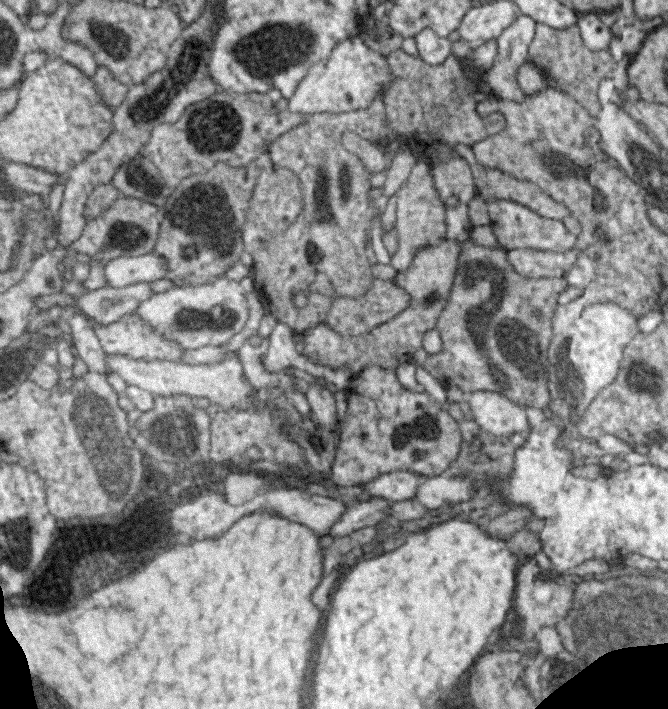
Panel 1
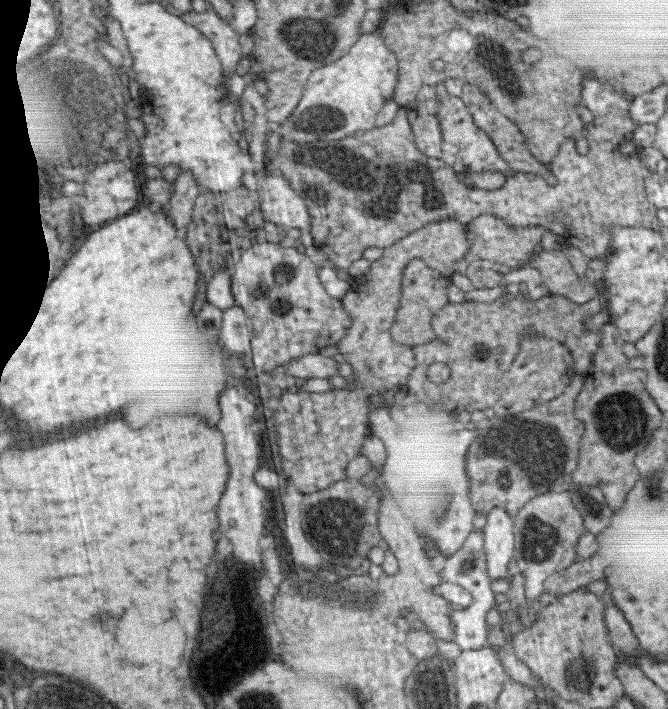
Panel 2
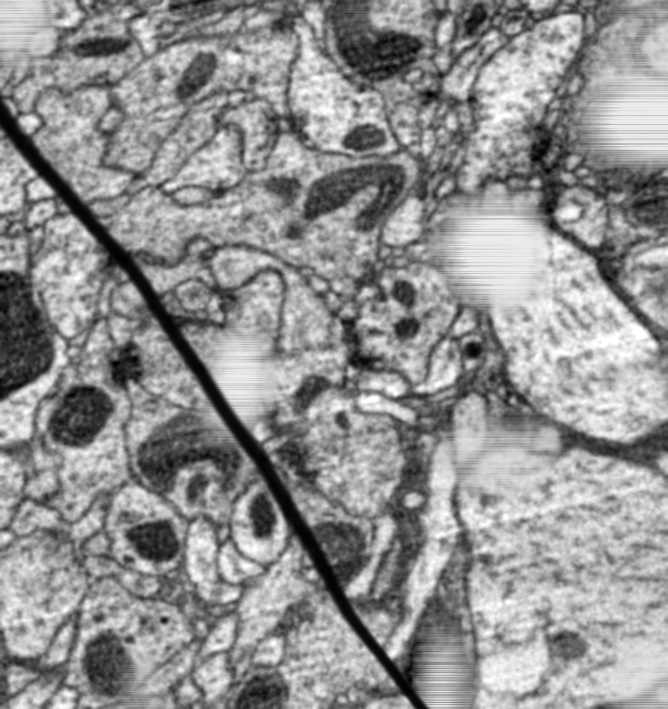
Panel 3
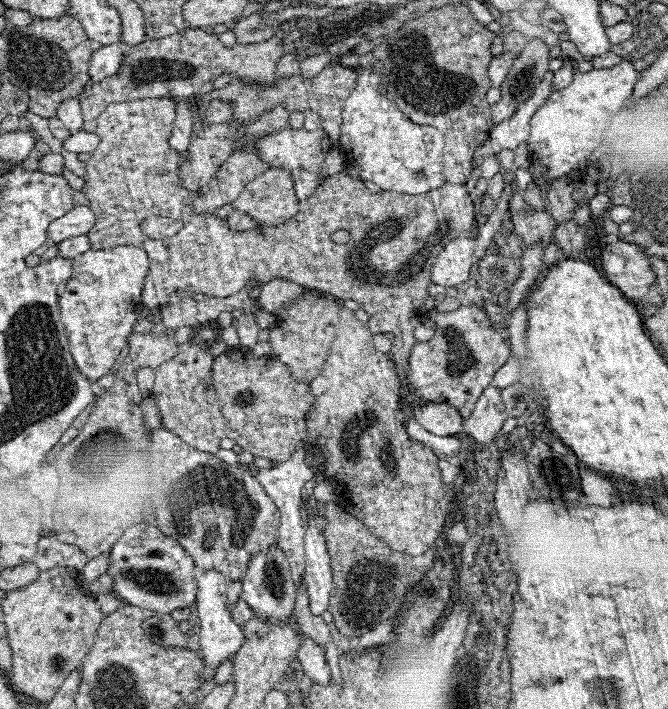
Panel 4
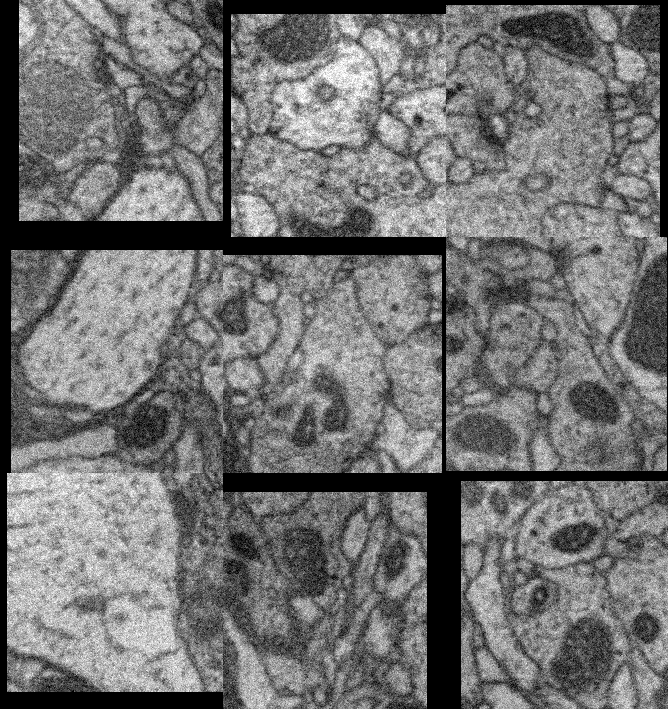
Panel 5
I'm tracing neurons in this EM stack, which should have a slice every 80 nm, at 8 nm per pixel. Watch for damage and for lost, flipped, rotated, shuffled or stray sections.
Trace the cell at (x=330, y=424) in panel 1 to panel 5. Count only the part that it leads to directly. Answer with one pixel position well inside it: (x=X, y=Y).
(x=243, y=376)

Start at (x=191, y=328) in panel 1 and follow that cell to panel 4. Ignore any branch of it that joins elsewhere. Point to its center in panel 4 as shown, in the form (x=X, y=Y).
(x=267, y=587)

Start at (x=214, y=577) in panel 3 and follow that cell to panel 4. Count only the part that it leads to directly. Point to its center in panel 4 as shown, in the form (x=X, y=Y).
(x=219, y=637)

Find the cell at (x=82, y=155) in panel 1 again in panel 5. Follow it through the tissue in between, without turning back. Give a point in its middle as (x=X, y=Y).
(x=654, y=590)

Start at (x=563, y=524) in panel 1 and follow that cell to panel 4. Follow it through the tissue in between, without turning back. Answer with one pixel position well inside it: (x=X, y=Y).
(x=569, y=125)

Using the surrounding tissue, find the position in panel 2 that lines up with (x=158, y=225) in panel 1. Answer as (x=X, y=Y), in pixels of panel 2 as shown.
(x=540, y=495)

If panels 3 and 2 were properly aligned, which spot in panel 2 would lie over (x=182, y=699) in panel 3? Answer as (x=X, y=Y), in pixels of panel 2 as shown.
(x=509, y=701)

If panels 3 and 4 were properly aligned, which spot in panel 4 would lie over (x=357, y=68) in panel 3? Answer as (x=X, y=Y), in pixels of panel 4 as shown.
(x=416, y=106)

